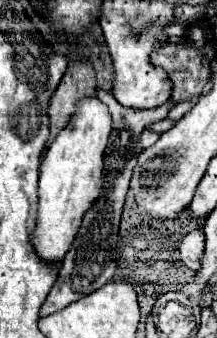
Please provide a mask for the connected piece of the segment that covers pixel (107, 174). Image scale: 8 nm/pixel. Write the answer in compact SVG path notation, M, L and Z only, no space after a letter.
M95 88L97 98L107 104L111 116L113 116L113 130L109 136L109 144L105 150L105 170L103 170L103 190L101 196L93 202L93 206L85 212L81 228L69 248L69 252L65 254L63 262L61 262L61 270L59 270L59 278L55 282L55 286L51 288L47 300L41 306L41 316L49 316L65 306L69 306L71 302L99 290L103 284L107 284L113 274L115 274L115 248L117 248L117 238L119 238L119 222L121 222L121 212L123 212L123 204L125 204L125 196L127 196L127 188L129 188L129 178L133 174L137 156L141 152L139 146L139 134L145 130L147 124L163 120L169 112L169 108L173 106L173 102L165 102L153 110L141 110L141 112L131 112L129 108L121 108L121 104L117 104L117 100L103 88Z

